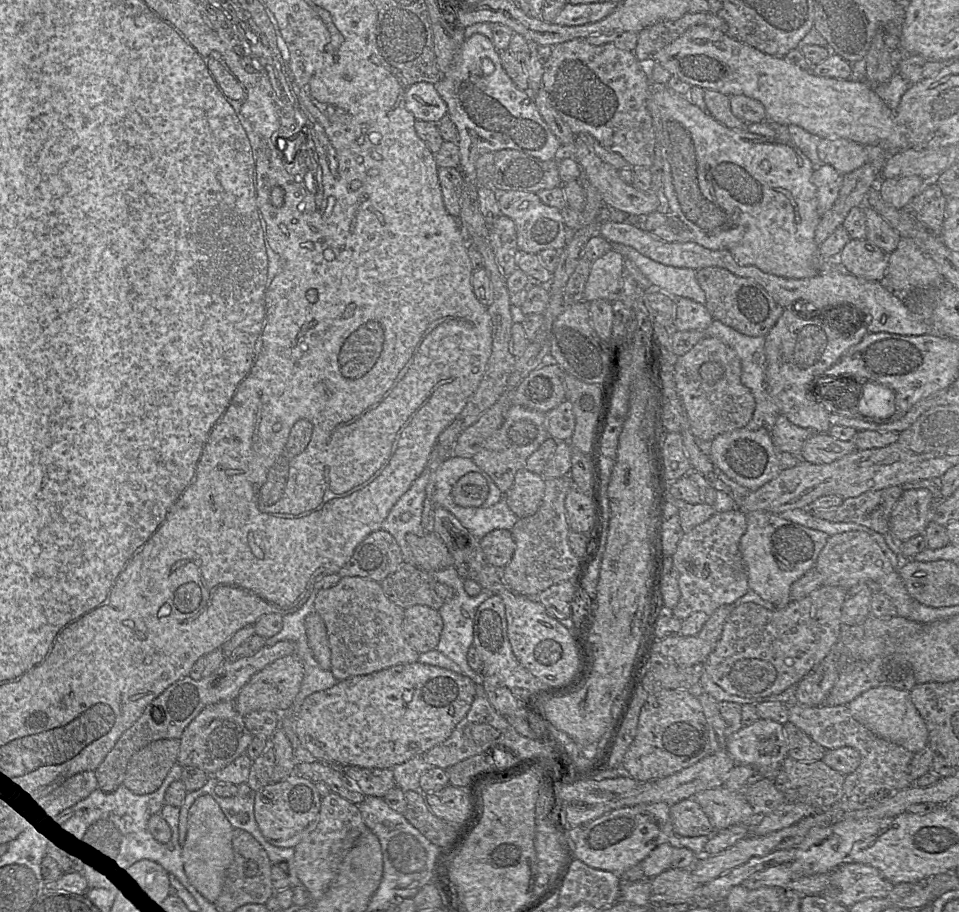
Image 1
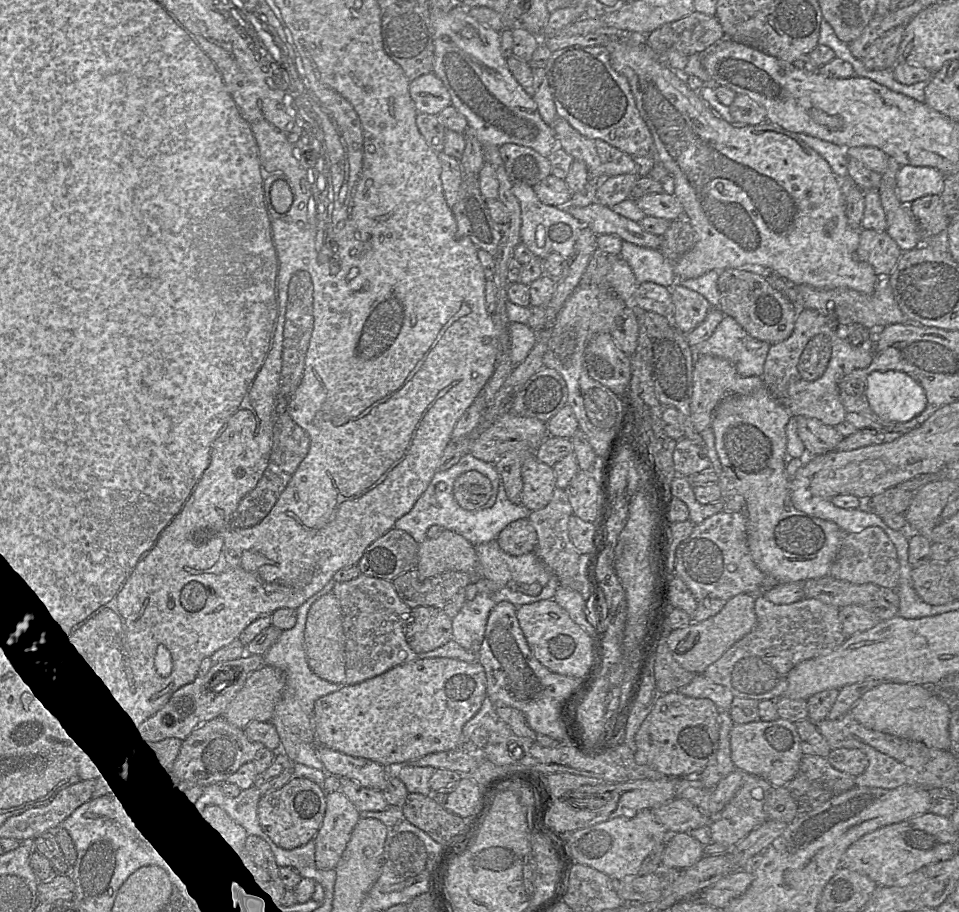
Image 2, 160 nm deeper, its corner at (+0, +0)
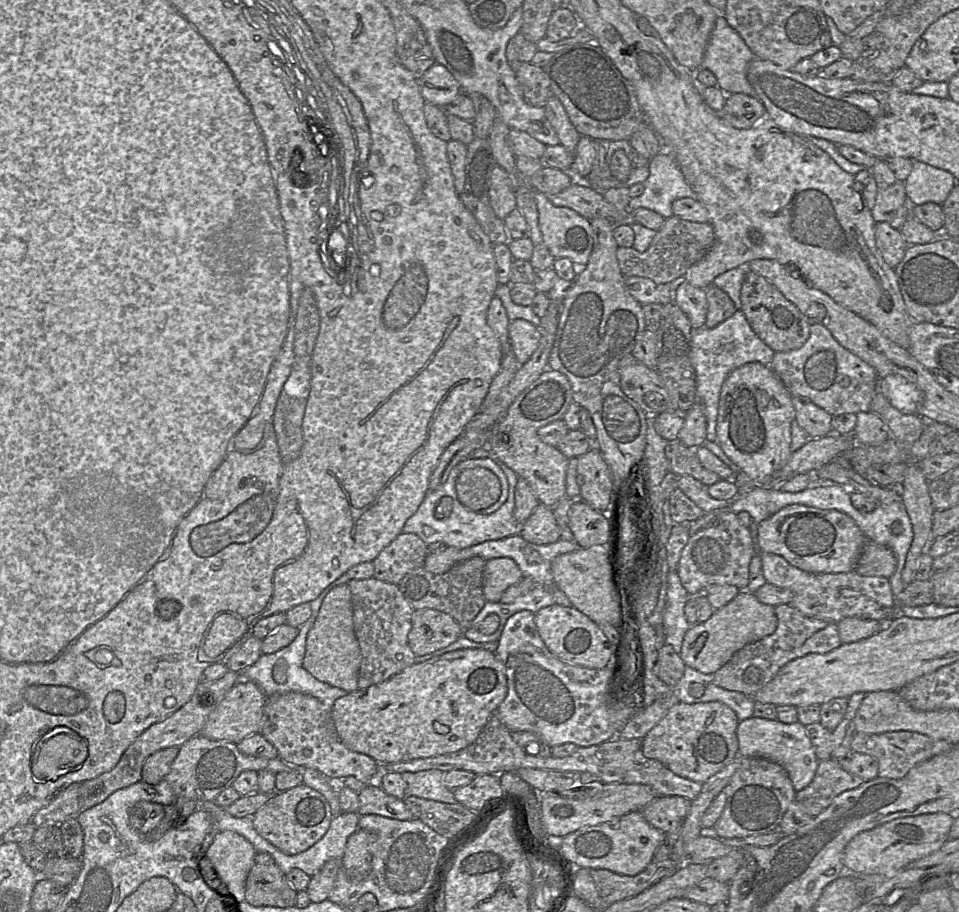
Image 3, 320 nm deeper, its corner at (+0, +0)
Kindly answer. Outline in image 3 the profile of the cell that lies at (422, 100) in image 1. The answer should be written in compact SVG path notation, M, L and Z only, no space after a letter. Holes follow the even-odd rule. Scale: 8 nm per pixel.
M436 62L417 81L425 102L438 107L446 107L462 92L447 68Z

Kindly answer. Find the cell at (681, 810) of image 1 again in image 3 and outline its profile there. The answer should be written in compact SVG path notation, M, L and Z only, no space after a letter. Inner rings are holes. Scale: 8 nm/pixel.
M657 796L641 809L645 820L664 833L680 826L692 801L681 796Z

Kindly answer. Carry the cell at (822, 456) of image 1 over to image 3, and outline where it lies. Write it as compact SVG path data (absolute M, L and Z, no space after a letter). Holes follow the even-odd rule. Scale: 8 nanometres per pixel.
M792 396L792 402L795 408L795 420L811 439L832 433L832 415L805 397Z

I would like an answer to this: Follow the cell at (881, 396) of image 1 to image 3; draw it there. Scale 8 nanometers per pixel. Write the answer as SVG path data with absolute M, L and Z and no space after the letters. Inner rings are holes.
M897 374L879 379L878 390L889 403L903 414L917 414L923 399L922 391L912 382Z

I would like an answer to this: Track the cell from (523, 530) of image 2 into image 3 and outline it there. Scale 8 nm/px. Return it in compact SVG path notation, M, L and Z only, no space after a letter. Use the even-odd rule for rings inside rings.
M539 504L530 517L519 526L519 535L528 543L545 545L558 541L562 530L558 525L553 507Z

